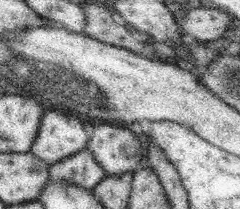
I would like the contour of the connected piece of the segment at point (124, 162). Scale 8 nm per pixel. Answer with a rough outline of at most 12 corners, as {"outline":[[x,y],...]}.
{"outline":[[94,126],[87,149],[107,175],[134,173],[141,142],[123,126]]}

